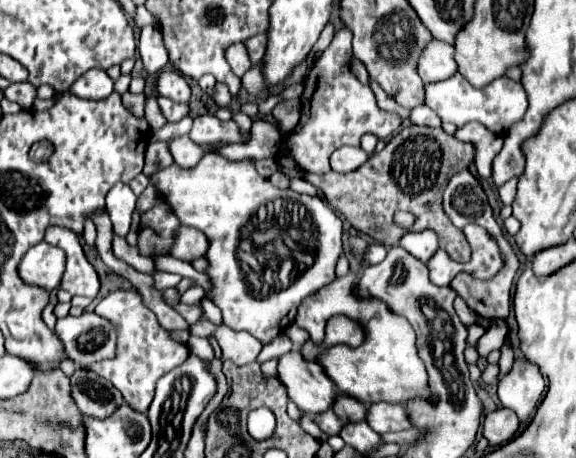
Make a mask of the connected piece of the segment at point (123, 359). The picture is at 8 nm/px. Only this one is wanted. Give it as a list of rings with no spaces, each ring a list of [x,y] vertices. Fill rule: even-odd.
[[[120,289],[107,294],[95,306],[95,312],[99,316],[107,318],[109,322],[113,322],[113,326],[117,330],[117,354],[115,354],[115,358],[111,358],[107,362],[95,362],[93,366],[85,366],[85,368],[93,370],[95,374],[113,382],[113,386],[123,394],[125,402],[133,410],[145,414],[153,400],[153,390],[155,390],[159,376],[167,374],[169,370],[173,370],[175,366],[185,362],[185,358],[189,358],[189,348],[171,338],[171,332],[165,330],[157,322],[155,314],[149,308],[145,308],[141,294],[135,289]]]

